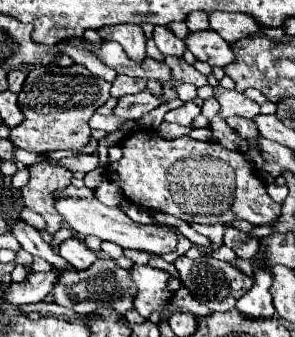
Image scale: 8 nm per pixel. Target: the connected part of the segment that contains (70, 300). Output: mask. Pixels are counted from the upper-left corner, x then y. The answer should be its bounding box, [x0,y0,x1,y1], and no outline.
[53,259,135,315]

